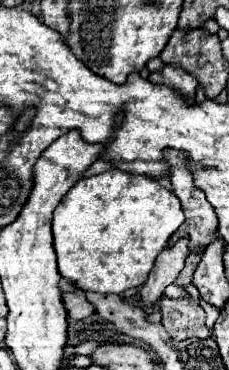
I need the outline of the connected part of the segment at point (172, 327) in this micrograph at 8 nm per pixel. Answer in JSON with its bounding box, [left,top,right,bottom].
[161,300,211,340]

